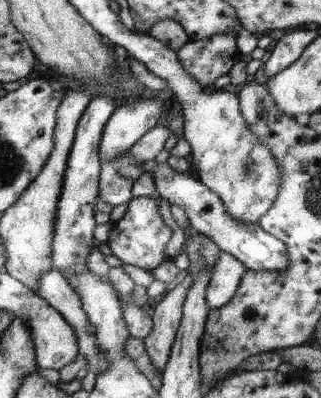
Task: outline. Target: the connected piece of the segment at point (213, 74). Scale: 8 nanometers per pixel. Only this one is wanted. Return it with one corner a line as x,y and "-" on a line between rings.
215,33
206,39
189,41
176,50
177,58
184,72
190,75
201,89
207,89
221,76
228,75
231,67
242,58
236,46
236,37
231,34

